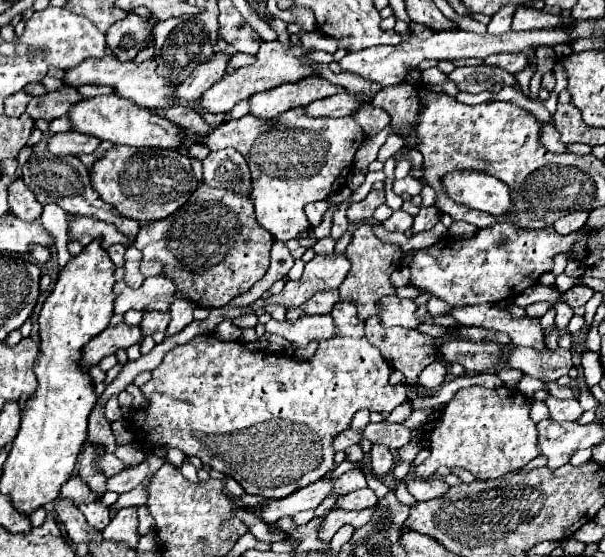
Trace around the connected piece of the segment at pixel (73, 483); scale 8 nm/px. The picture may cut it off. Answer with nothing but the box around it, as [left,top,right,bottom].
[61,477,97,505]

